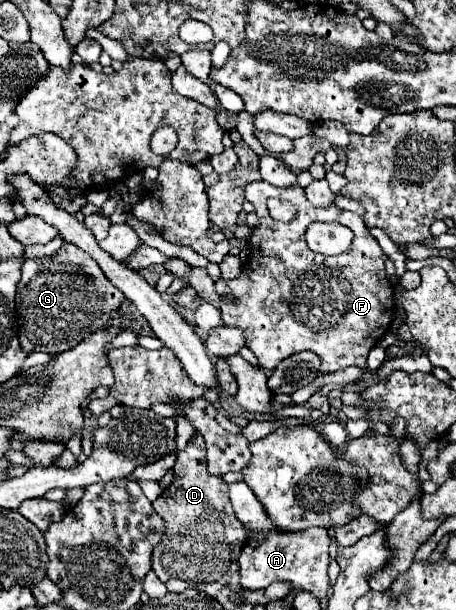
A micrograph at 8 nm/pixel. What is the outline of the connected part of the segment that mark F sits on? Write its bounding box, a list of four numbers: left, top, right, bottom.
[215,180,397,376]

